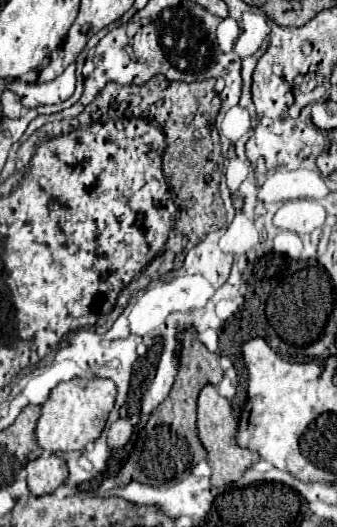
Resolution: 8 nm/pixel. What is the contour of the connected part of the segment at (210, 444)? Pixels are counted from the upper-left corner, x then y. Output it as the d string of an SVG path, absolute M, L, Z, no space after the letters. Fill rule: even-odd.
M213 384L203 386L203 390L199 394L199 400L197 400L197 428L199 428L199 440L207 450L207 462L213 470L213 476L211 476L213 486L225 486L225 484L231 484L231 482L239 480L243 476L243 472L253 462L257 462L257 458L259 458L257 452L237 446L237 442L235 442L237 422L233 418L231 404L229 404L227 398L219 396L219 392Z

